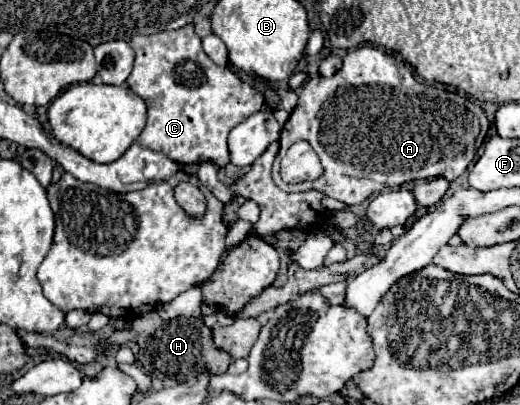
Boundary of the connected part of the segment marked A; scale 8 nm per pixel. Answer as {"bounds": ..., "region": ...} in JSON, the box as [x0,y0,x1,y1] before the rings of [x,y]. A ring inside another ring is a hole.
{"bounds":[272,46,490,204],"region":[[[362,46],[350,50],[344,56],[344,66],[334,76],[318,76],[304,82],[298,94],[298,106],[294,108],[282,130],[280,152],[274,160],[272,178],[284,192],[319,190],[326,192],[326,196],[346,204],[362,204],[368,196],[384,188],[398,188],[410,180],[434,176],[444,176],[448,180],[458,178],[474,160],[476,150],[484,142],[488,128],[490,122],[486,118],[486,112],[470,98],[460,96],[456,92],[448,92],[444,88],[420,84],[412,76],[410,64],[406,64],[404,60],[380,48]],[[298,138],[308,140],[310,146],[318,152],[320,162],[324,166],[322,180],[295,185],[280,180],[280,158],[294,142],[298,142]]]}

